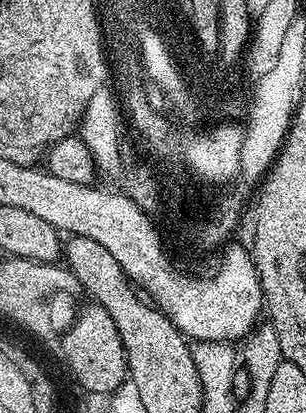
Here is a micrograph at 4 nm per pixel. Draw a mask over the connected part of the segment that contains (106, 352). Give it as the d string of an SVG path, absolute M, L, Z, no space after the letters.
M91 302L89 306L83 306L75 314L74 324L66 331L67 339L60 346L60 353L66 358L66 363L70 366L69 374L73 378L82 379L82 383L85 383L86 387L103 391L106 397L110 397L128 379L124 345L120 341L116 321L112 321L112 317L108 317L108 309L104 309L96 302Z

